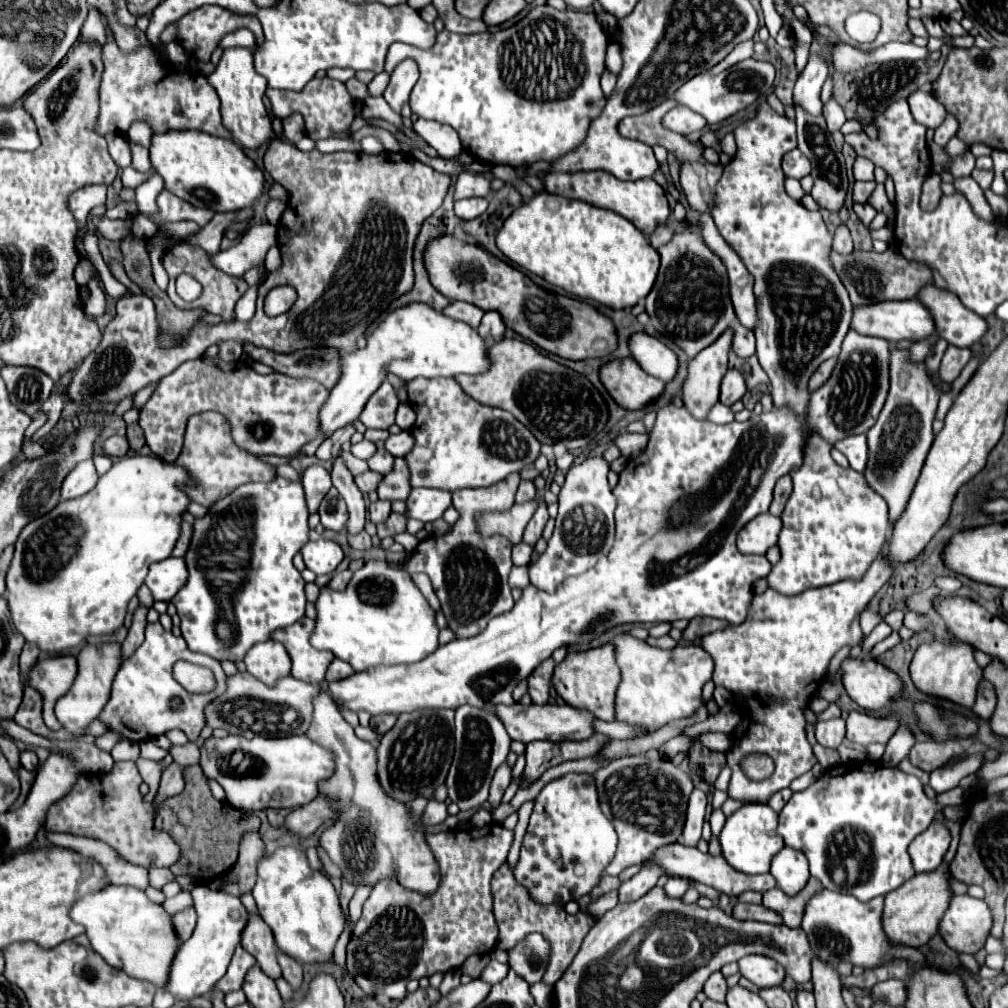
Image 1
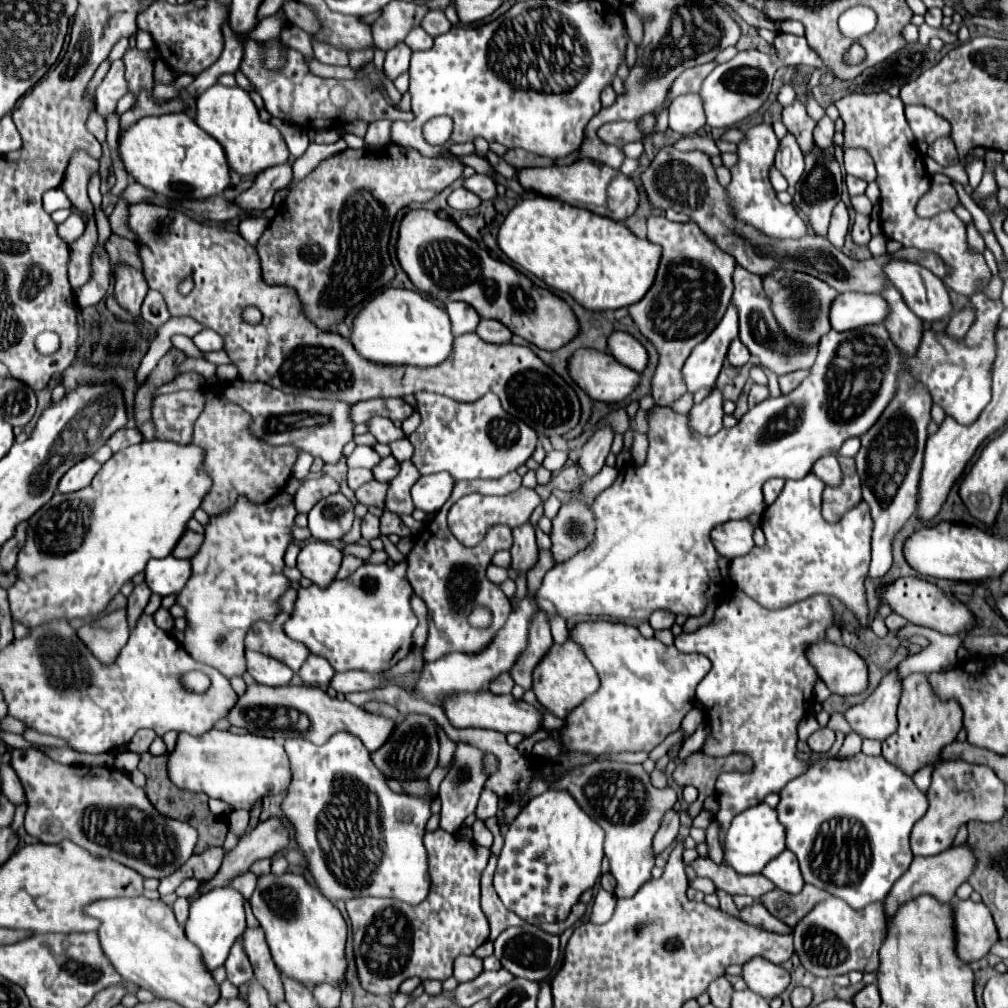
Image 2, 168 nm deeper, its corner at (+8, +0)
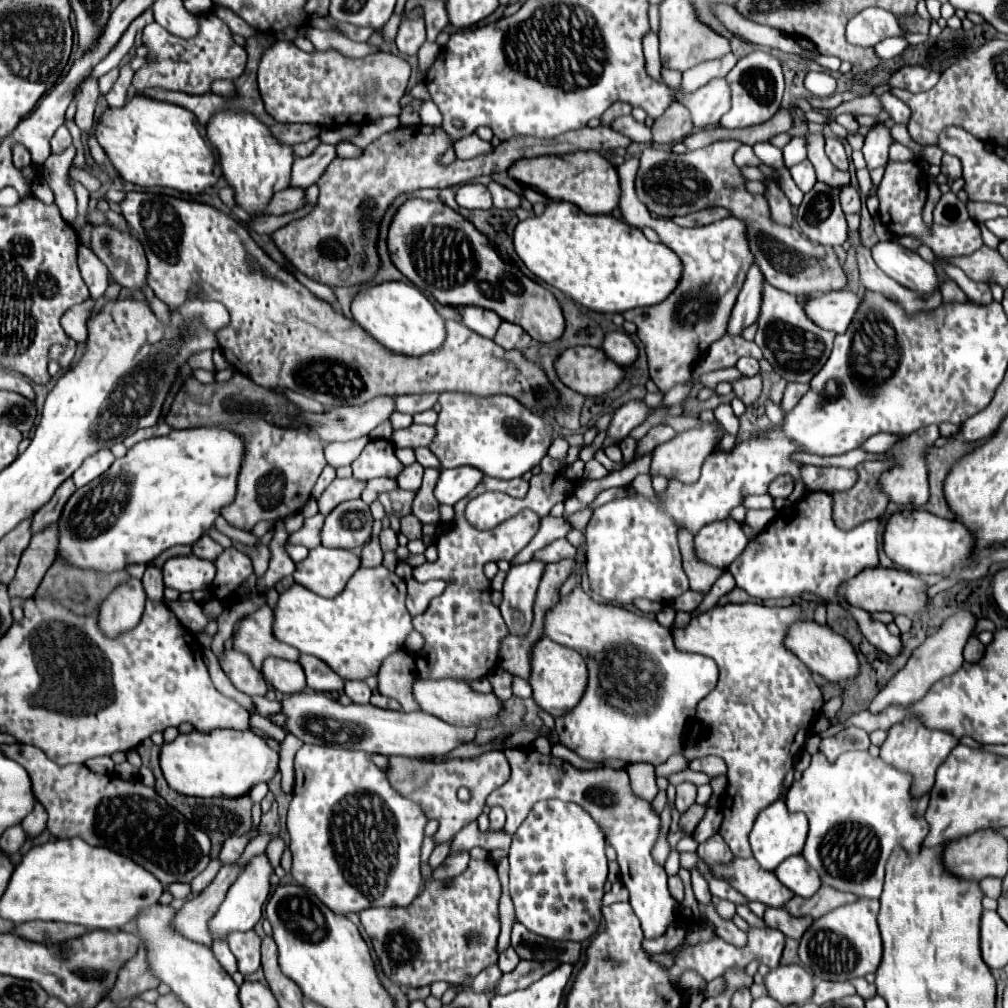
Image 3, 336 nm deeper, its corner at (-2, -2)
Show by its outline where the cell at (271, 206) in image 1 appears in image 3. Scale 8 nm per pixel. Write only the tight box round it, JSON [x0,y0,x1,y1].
[290,144,336,188]

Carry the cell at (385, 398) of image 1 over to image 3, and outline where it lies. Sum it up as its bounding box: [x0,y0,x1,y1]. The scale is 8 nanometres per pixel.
[392,424,436,448]

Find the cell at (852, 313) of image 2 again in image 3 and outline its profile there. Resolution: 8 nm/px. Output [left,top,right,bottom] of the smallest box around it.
[802,290,862,334]

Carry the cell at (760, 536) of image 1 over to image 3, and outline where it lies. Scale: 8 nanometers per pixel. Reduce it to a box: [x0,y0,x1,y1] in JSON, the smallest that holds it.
[694,518,748,570]

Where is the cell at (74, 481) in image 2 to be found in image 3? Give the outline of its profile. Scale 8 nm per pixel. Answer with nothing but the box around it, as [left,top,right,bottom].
[72,450,114,488]

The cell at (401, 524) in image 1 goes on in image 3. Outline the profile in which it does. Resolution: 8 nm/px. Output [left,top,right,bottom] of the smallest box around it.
[400,516,422,540]

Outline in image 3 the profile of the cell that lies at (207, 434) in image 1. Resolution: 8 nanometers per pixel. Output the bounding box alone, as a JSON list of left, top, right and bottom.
[222,422,326,530]

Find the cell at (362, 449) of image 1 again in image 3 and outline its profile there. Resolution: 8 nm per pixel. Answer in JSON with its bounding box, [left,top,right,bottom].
[352,440,404,480]

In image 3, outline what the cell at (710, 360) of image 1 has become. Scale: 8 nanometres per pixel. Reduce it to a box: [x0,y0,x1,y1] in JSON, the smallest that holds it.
[728,264,764,336]

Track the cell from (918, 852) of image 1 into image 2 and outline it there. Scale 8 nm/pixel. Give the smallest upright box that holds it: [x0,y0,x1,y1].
[910,760,1006,856]

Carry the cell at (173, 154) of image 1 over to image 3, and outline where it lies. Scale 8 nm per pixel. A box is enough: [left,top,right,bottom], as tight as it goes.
[96,96,222,194]

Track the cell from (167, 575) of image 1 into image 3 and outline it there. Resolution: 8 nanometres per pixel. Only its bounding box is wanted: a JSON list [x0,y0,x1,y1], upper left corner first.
[164,554,216,592]

